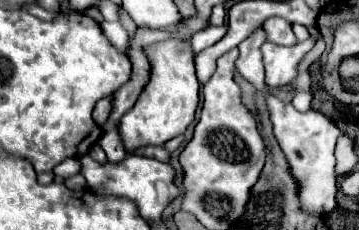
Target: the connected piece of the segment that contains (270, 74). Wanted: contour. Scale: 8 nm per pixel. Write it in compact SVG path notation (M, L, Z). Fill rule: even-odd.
M309 28L309 40L299 42L297 48L281 48L275 46L271 42L267 42L263 46L263 56L265 56L265 82L267 84L275 84L275 82L293 82L297 76L297 66L301 64L303 56L311 50L313 36L315 36L317 28Z

